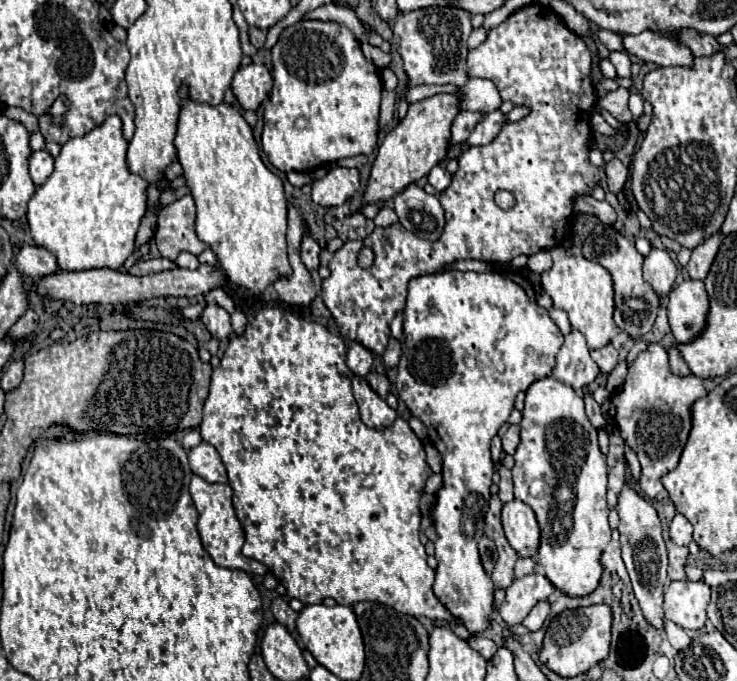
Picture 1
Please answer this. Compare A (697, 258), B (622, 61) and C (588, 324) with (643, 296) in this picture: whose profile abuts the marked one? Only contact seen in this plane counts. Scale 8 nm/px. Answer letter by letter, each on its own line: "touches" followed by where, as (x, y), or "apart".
A: apart
B: apart
C: touches (613, 287)

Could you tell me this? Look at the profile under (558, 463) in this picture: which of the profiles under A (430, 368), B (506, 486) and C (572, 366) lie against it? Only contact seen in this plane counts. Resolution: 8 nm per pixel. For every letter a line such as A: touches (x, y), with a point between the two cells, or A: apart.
A: touches (536, 380)
B: touches (513, 484)
C: touches (566, 384)

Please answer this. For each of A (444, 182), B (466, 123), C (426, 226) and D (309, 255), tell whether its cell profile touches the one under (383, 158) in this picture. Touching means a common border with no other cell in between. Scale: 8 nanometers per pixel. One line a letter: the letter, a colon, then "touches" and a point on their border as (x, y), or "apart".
A: touches (433, 167)
B: touches (450, 127)
C: touches (403, 189)
D: apart

